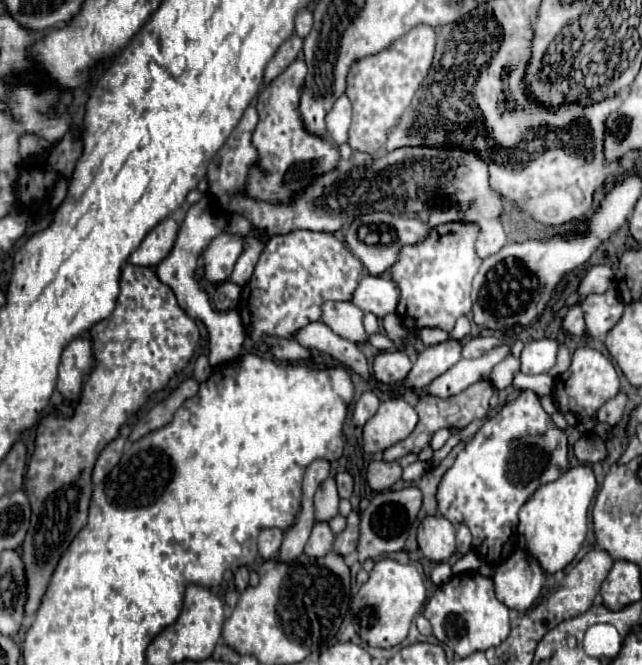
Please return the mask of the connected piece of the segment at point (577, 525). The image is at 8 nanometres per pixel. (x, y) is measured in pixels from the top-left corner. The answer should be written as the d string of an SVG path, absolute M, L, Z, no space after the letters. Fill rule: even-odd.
M571 467L567 473L563 473L557 481L543 485L519 511L519 539L521 539L521 547L527 547L527 551L531 551L531 555L535 555L535 559L539 559L539 565L543 567L543 571L547 571L547 575L553 575L557 571L563 571L579 553L583 546L588 531L588 512L589 505L595 498L595 475L589 467Z

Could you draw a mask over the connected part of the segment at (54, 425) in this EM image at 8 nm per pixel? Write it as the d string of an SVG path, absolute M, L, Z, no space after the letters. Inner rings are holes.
M125 263L121 269L121 293L117 297L115 313L109 319L103 319L95 323L89 329L91 341L93 341L93 355L95 355L95 367L83 387L83 395L79 405L75 407L75 415L71 419L57 417L53 413L39 419L37 425L37 437L35 437L35 451L31 455L27 475L25 475L25 491L31 501L31 525L27 531L27 537L23 541L23 567L25 567L25 579L27 579L27 603L25 603L25 617L33 617L41 605L41 599L49 587L51 575L71 545L73 537L81 531L81 527L87 523L87 509L91 501L91 471L93 465L101 453L101 449L113 441L119 435L119 427L125 425L127 417L137 413L147 399L161 391L169 379L179 373L189 359L195 353L195 347L199 343L199 329L191 317L183 313L183 309L177 305L175 293L157 279L155 271L149 267L135 267ZM141 321L141 327L135 329L129 323Z

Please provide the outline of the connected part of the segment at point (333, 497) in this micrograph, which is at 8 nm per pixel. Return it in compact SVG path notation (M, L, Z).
M327 479L321 483L321 487L315 493L315 519L317 521L329 521L337 515L339 497L335 489L335 479Z

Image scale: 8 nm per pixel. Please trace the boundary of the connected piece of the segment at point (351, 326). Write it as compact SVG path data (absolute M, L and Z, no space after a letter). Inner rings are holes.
M327 301L323 305L321 321L347 341L353 341L353 343L369 341L369 335L363 327L363 311L359 311L359 307L355 307L349 301L341 301L341 303Z

